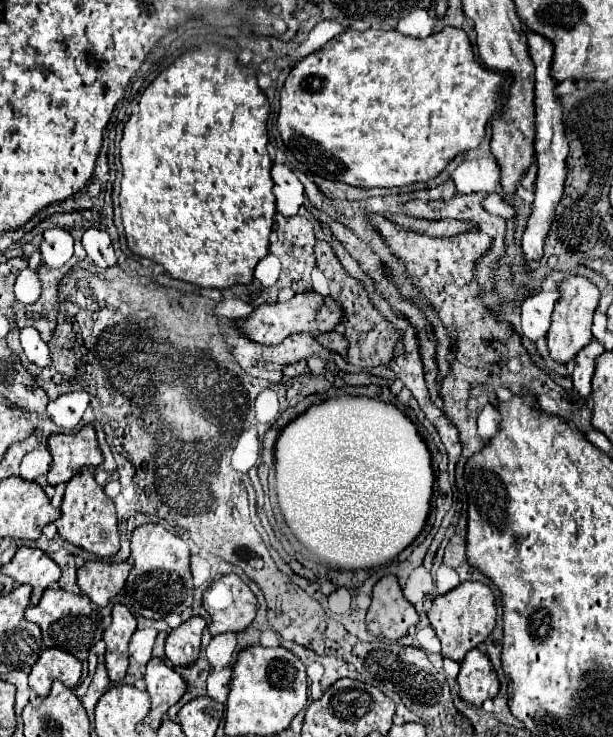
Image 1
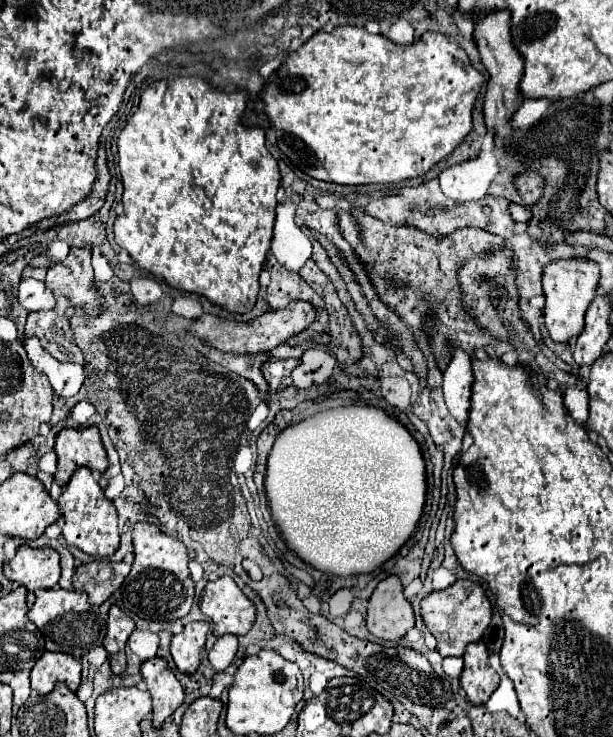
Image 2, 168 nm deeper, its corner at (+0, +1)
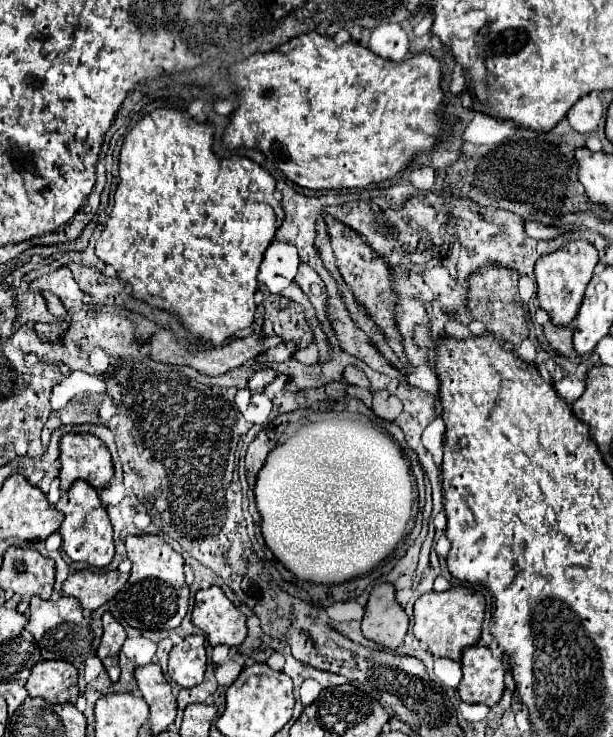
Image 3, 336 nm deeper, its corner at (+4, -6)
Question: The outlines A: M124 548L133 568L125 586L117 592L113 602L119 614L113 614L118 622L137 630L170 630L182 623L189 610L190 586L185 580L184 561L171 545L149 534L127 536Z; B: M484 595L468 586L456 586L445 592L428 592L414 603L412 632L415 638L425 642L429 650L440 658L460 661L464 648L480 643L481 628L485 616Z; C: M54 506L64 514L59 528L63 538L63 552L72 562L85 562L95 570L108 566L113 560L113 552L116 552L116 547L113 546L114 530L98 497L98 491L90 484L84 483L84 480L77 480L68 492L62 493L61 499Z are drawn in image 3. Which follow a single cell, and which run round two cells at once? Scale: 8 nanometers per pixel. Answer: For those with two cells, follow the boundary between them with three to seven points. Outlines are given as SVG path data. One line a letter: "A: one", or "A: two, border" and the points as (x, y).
A: one
B: one
C: one

